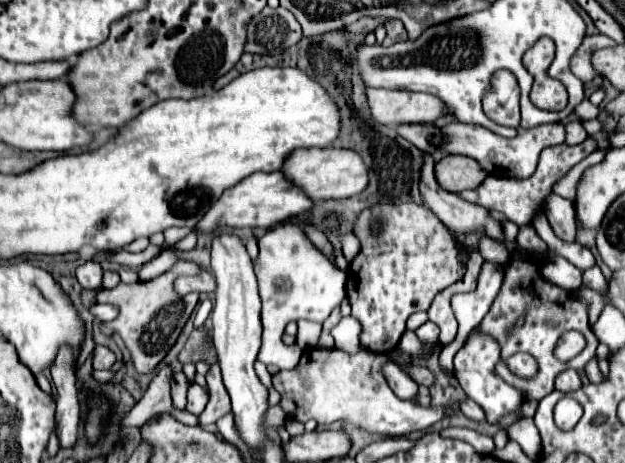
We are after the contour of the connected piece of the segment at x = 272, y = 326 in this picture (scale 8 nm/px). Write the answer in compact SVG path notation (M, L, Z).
M291 221L269 229L259 239L255 273L259 281L259 295L263 299L263 337L257 359L265 365L275 365L279 369L293 369L297 366L303 350L296 344L285 345L281 341L285 325L299 319L323 323L331 315L331 311L343 301L347 275L339 269L333 269L325 255L311 243L301 225Z

